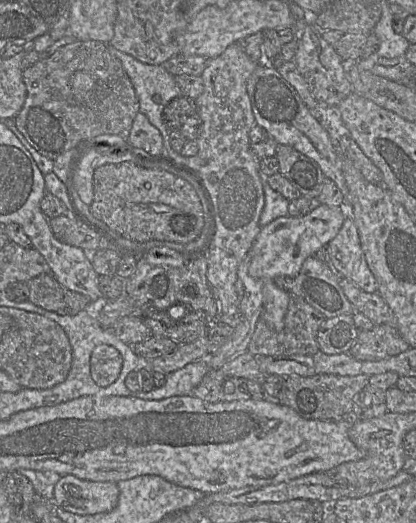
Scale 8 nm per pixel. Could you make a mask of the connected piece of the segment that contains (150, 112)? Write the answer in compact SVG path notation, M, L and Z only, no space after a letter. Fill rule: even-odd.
M109 45L110 52L120 60L139 100L139 112L160 131L163 143L169 143L169 129L163 119L165 106L181 96L174 76L162 65L143 63Z

